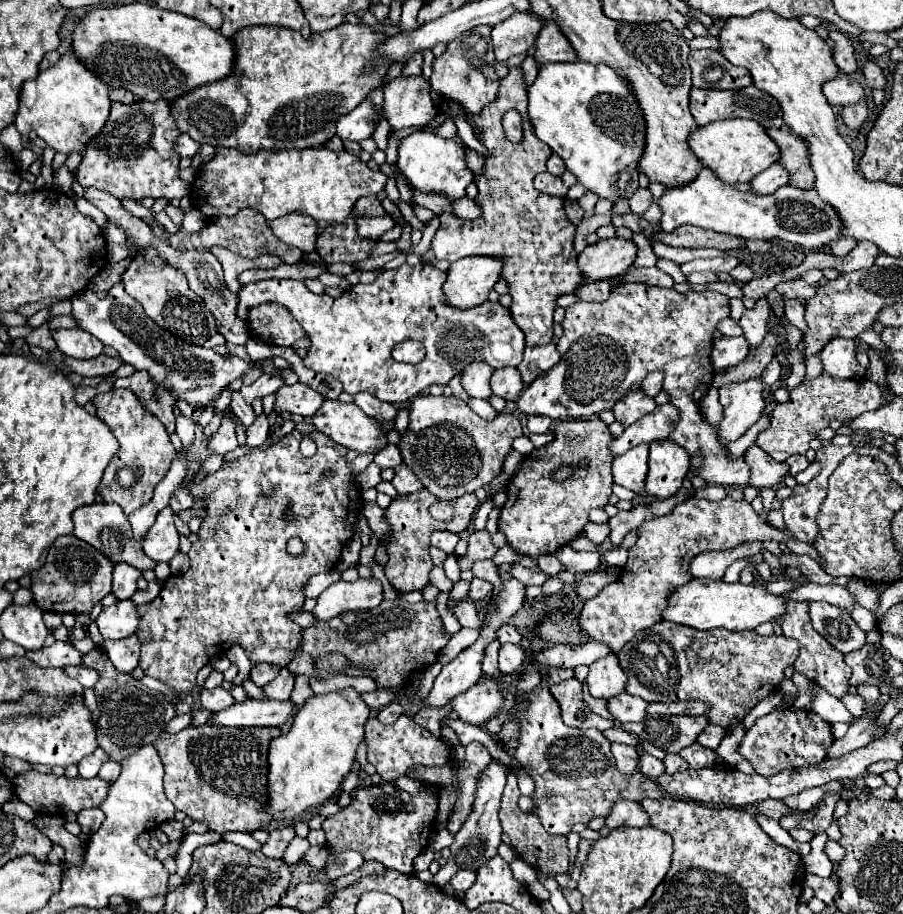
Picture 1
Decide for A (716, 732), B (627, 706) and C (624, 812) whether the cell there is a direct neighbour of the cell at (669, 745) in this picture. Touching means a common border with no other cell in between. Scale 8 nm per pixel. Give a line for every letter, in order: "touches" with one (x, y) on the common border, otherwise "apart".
A: touches (701, 732)
B: touches (633, 721)
C: apart

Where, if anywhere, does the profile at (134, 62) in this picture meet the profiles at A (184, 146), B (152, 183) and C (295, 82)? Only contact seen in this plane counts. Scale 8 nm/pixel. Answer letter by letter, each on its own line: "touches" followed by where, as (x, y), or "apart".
A: apart
B: touches (154, 100)
C: touches (216, 80)

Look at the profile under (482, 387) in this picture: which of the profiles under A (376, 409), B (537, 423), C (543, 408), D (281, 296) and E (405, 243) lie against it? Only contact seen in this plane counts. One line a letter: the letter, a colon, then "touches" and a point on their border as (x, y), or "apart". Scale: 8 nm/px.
A: apart
B: apart
C: apart
D: touches (477, 361)
E: apart

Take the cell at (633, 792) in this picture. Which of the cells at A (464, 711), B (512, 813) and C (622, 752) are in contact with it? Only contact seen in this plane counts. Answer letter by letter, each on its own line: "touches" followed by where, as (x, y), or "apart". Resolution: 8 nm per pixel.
A: touches (493, 716)
B: touches (545, 828)
C: touches (615, 763)

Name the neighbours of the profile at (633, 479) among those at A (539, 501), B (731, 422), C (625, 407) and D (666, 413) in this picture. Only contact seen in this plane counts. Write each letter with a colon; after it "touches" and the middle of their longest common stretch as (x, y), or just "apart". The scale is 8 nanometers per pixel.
A: touches (610, 470)
B: apart
C: apart
D: touches (631, 449)

